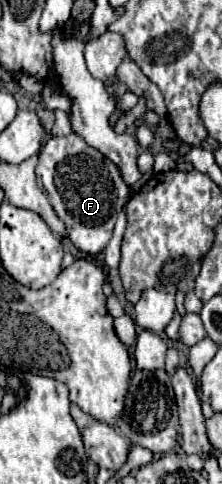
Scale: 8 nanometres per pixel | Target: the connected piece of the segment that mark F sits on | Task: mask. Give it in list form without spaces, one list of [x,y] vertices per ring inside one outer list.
[[[72,133],[68,137],[50,137],[46,141],[38,157],[36,179],[38,187],[48,193],[52,209],[66,225],[68,239],[84,253],[100,253],[112,239],[116,217],[132,193],[132,187],[120,177],[120,169]]]

